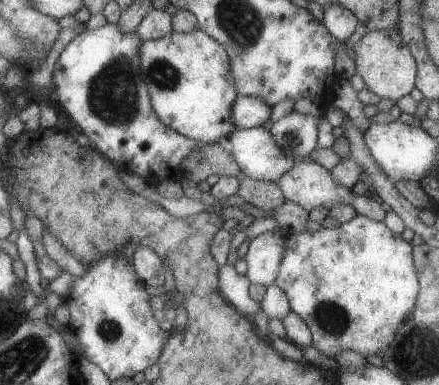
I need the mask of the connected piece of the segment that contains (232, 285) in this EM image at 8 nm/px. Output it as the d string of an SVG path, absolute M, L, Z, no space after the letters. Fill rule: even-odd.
M218 265L218 292L229 304L232 304L243 316L252 320L260 306L249 296L250 280L239 275L233 265Z

